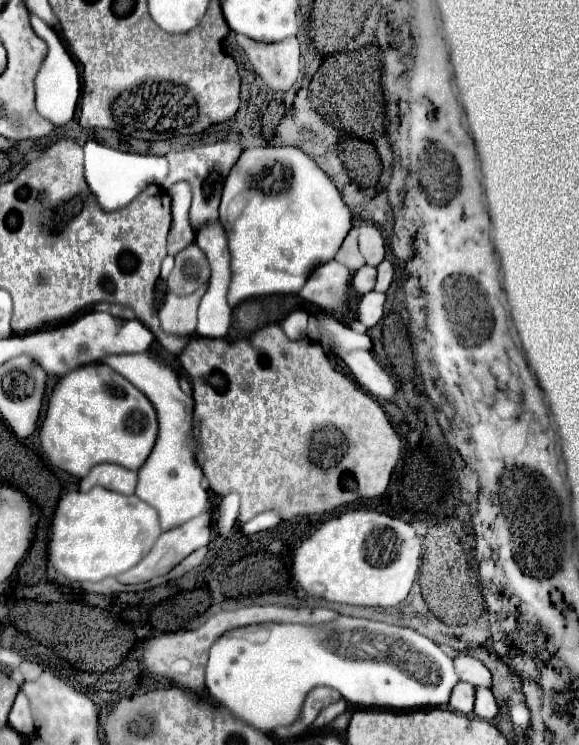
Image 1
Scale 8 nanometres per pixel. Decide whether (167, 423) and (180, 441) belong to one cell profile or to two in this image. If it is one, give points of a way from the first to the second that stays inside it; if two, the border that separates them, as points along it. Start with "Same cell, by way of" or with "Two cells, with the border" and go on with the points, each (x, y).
Same cell, by way of (173, 432)

